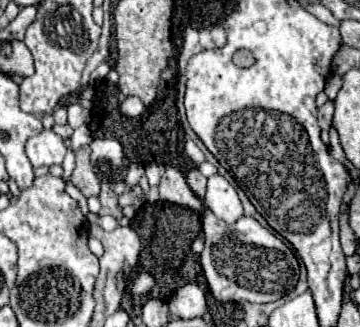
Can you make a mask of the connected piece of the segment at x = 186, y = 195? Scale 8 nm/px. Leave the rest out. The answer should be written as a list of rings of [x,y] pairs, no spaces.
[[[166,166],[158,188],[160,188],[160,200],[164,200],[164,202],[172,202],[172,204],[190,208],[194,212],[204,210],[202,200],[198,200],[198,196],[190,190],[184,174],[180,170],[176,170],[174,166]]]

